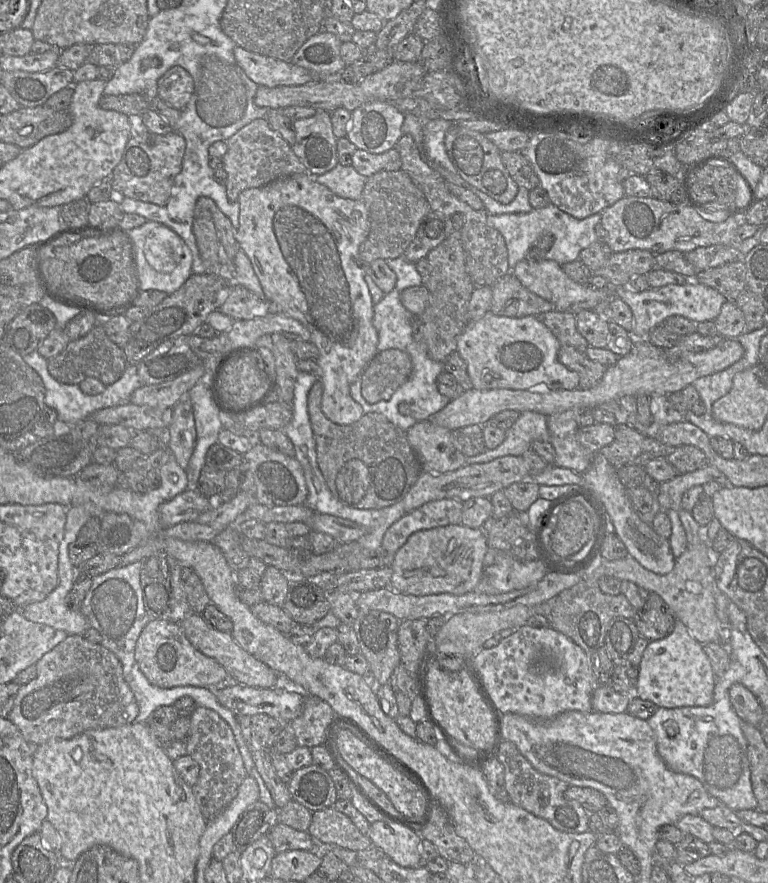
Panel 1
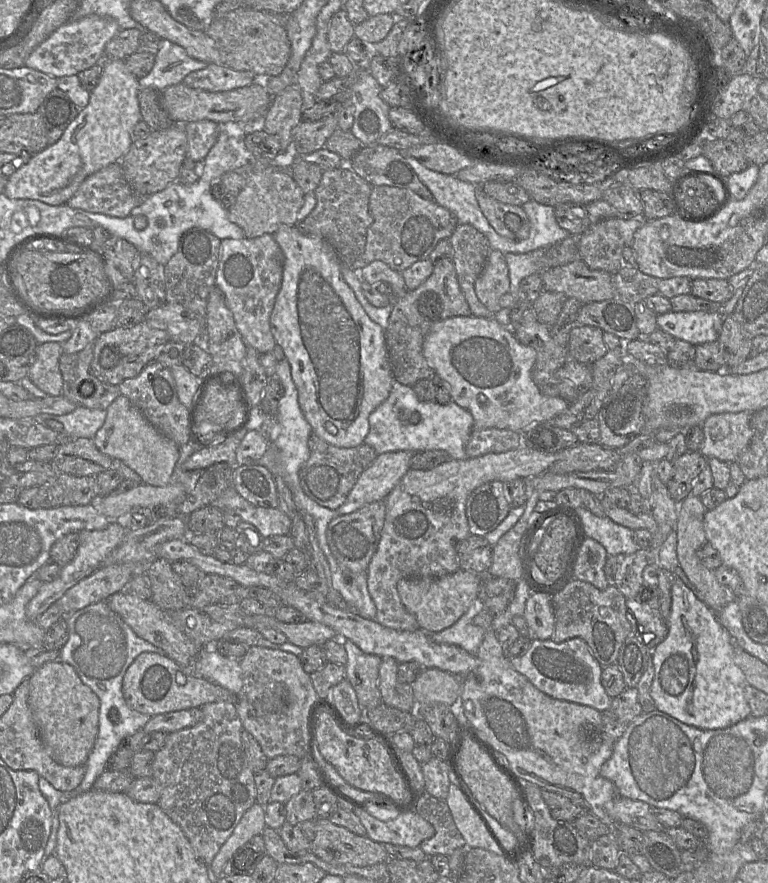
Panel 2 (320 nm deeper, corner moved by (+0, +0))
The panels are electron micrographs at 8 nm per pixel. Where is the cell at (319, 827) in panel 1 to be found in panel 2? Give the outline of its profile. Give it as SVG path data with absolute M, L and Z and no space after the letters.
M326 818L313 821L315 837L311 841L310 851L327 863L369 866L390 859L383 845L368 836L359 836Z

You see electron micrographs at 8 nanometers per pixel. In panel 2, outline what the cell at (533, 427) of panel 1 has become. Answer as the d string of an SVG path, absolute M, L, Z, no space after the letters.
M584 506L576 508L576 518L581 524L583 536L599 542L607 554L617 556L632 554L639 550L633 531L613 522L608 516L598 517Z

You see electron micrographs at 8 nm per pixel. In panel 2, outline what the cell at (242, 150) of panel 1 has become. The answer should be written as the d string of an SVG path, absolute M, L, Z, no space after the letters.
M254 160L245 167L245 186L236 196L235 204L228 210L229 220L245 233L247 239L273 234L281 225L297 225L298 212L305 194L286 167L278 163L256 164Z

